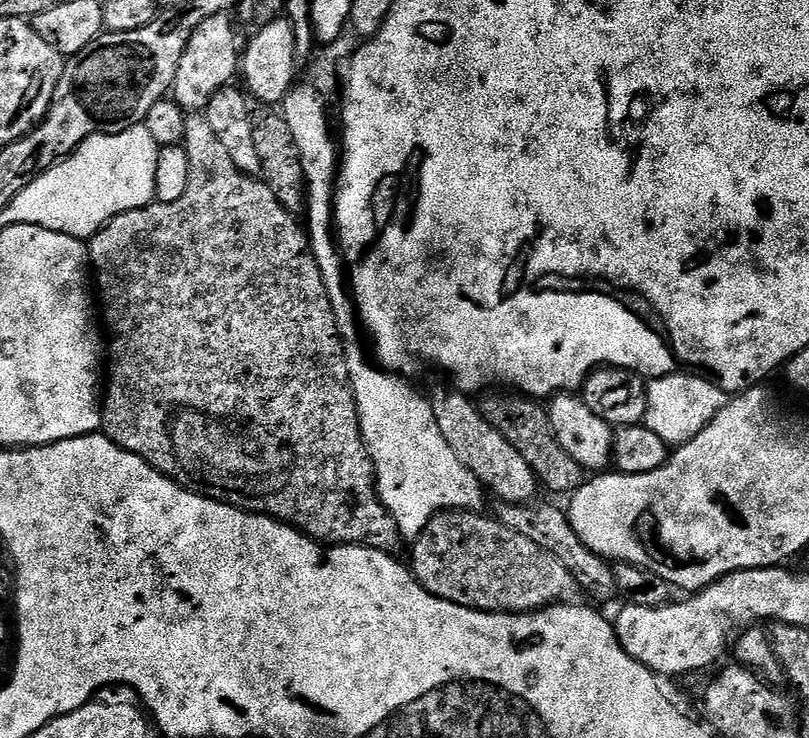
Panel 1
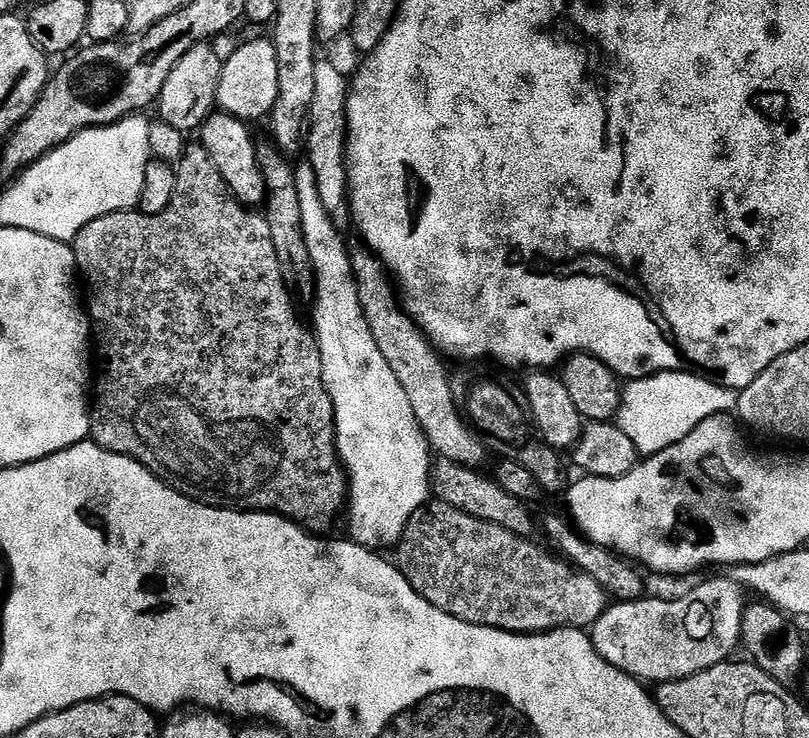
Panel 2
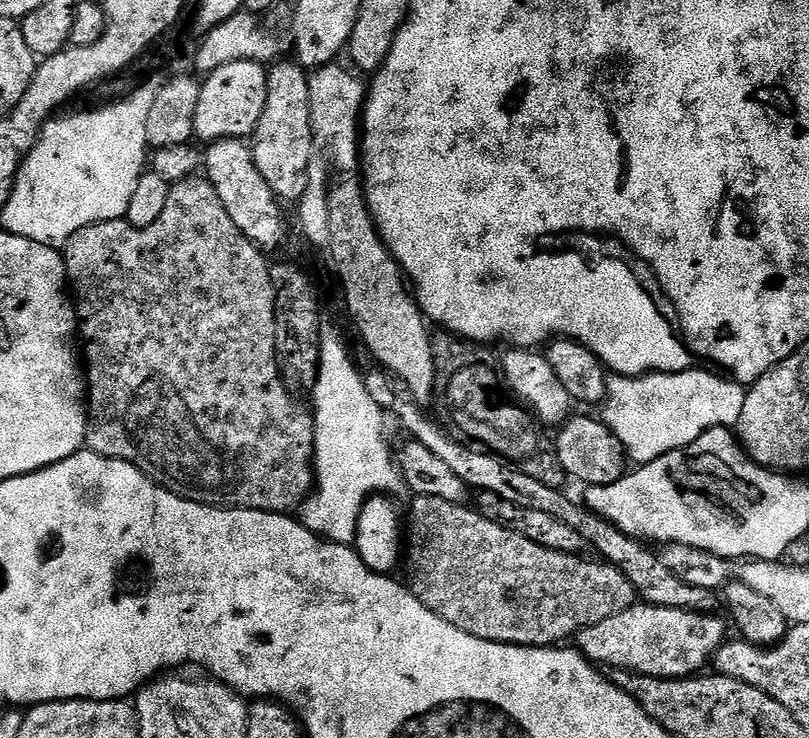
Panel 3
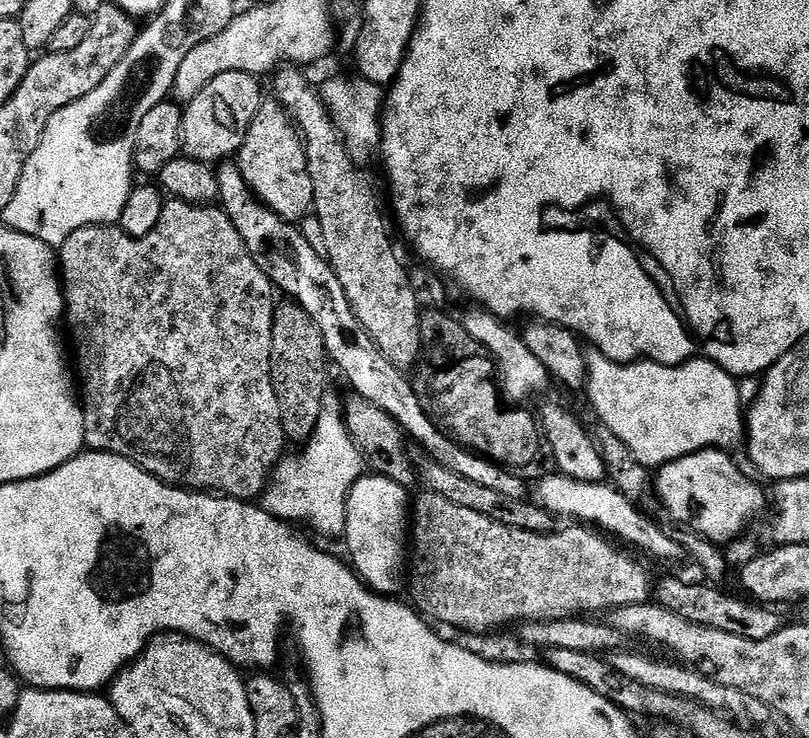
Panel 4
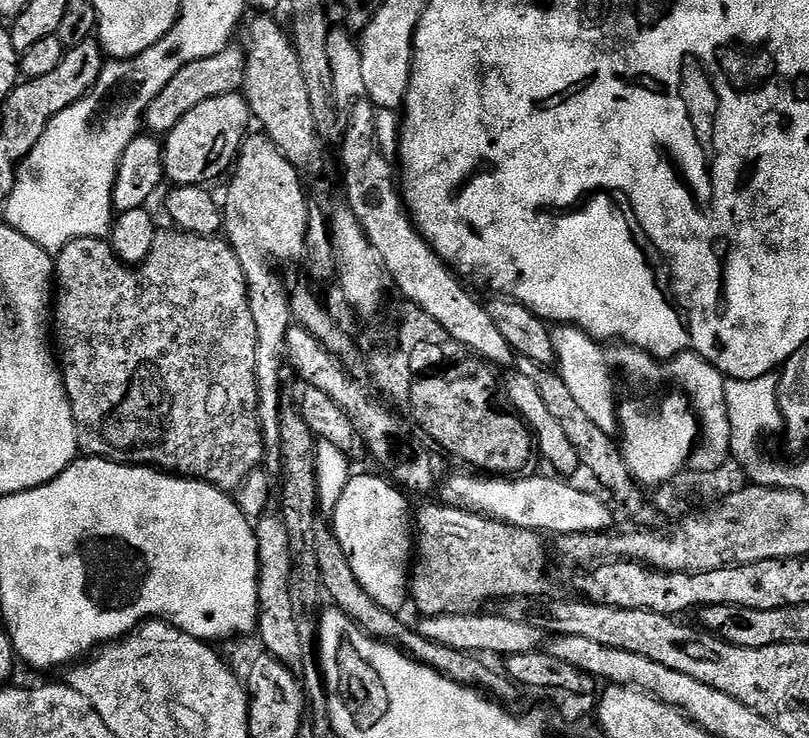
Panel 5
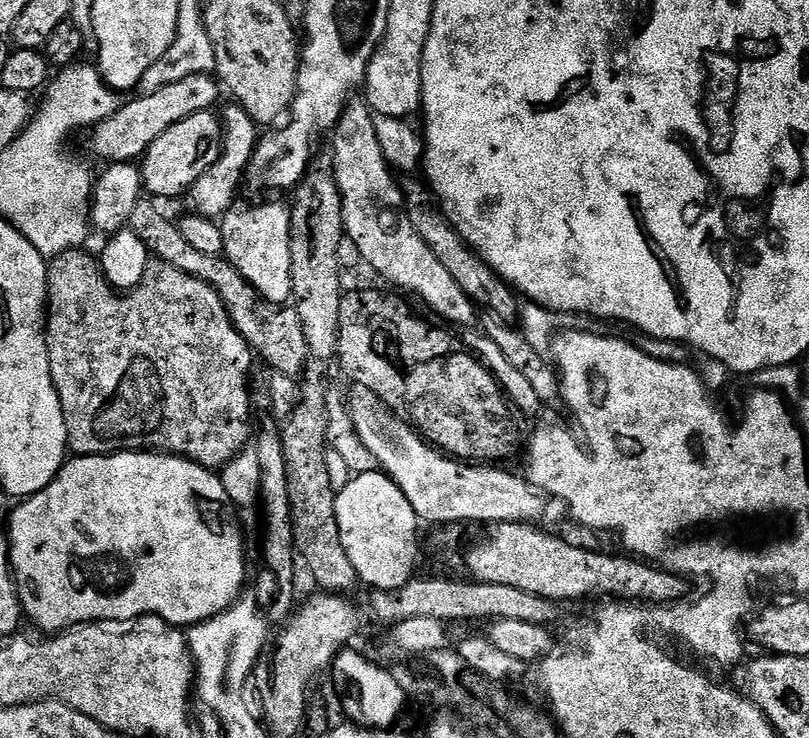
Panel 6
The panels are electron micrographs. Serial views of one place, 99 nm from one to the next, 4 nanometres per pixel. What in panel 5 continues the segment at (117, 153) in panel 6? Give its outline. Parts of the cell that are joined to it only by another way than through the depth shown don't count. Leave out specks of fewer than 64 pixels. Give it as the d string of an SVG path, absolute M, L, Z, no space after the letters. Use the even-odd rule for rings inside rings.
M229 46L218 54L210 54L209 57L198 58L182 66L182 70L178 70L178 74L174 74L174 78L170 78L170 82L162 86L162 90L145 109L142 120L147 131L152 134L166 134L174 130L174 126L178 126L178 122L182 122L182 118L186 118L186 114L190 114L190 110L194 110L194 106L199 103L214 96L240 92L244 78L245 55L243 47Z

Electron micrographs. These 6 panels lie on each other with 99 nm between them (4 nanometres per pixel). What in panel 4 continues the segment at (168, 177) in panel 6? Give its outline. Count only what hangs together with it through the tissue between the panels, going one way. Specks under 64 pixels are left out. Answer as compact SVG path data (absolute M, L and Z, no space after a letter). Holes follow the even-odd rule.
M245 72L220 74L183 109L180 117L180 147L189 160L207 166L227 161L239 153L242 142L262 103L261 81Z

